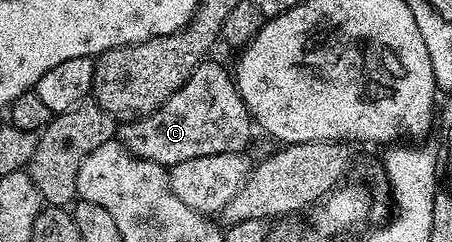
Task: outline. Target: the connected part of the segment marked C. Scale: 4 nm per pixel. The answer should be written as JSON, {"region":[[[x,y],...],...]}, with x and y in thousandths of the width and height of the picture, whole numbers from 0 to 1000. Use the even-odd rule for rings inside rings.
{"region":[[[460,236],[438,260],[409,351],[400,351],[400,368],[392,368],[392,384],[383,384],[383,401],[374,401],[374,417],[358,426],[345,459],[310,492],[274,504],[259,541],[261,587],[283,607],[303,649],[352,674],[372,698],[400,665],[427,665],[427,649],[544,628],[546,587],[555,574],[555,525],[560,529],[555,467],[546,455],[513,298],[509,310],[489,264],[473,260],[471,248],[473,240]]]}

